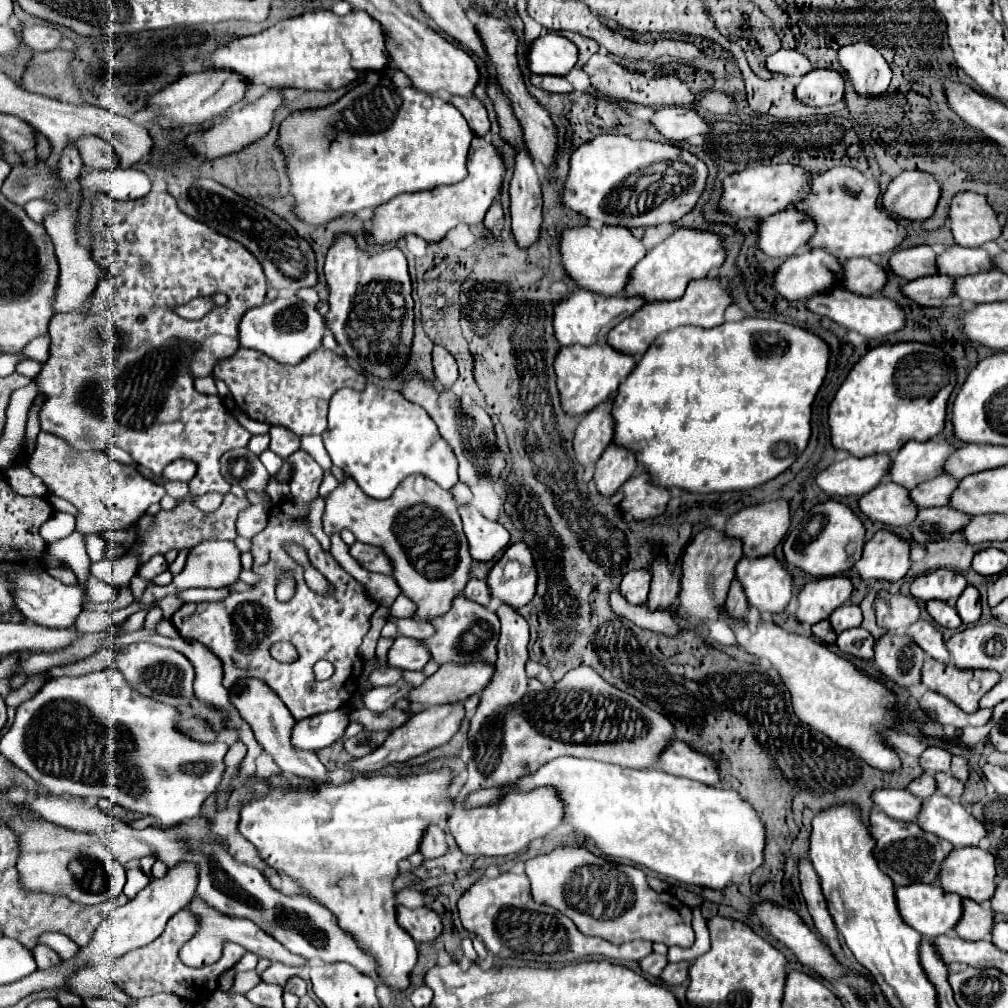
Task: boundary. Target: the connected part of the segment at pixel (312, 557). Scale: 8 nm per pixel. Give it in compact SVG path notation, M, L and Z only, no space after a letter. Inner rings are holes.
M297 450L287 460L293 469L289 482L293 498L275 508L269 516L267 528L253 538L253 570L261 574L263 580L253 590L233 592L223 602L183 604L173 614L171 622L185 640L197 640L221 658L225 688L231 690L239 680L257 678L283 700L295 720L303 720L327 710L339 710L351 702L363 674L363 658L357 650L371 628L371 616L379 604L365 592L363 584L353 580L353 576L349 576L307 532L307 504L317 496L323 468L305 450ZM285 542L295 542L305 548L309 562L333 586L331 594L317 594L307 586L303 580L303 566L287 554L283 548ZM285 570L293 574L297 588L291 600L279 602L275 598L275 586L279 574ZM279 640L289 640L297 648L297 662L283 664L269 656L269 646ZM317 660L329 660L335 666L335 674L329 680L315 680L313 664Z

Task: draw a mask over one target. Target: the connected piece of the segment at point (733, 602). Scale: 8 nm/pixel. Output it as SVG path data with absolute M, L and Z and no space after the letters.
M737 580L731 582L731 588L729 588L729 594L727 594L725 608L727 608L727 612L729 612L731 616L737 616L737 618L747 618L747 614L749 614L747 596L745 596L741 584L737 584Z

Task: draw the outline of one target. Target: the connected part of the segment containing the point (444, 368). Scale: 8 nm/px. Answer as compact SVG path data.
M443 346L433 348L433 370L435 376L441 380L443 388L449 388L457 380L457 362L447 348Z

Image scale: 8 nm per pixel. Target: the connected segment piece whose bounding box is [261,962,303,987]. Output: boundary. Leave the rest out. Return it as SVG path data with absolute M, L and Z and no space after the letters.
M273 962L263 974L261 974L261 980L263 982L269 982L269 984L278 984L285 987L285 980L289 980L289 976L299 976L303 972L303 968L289 968L285 964L279 964L279 962Z

